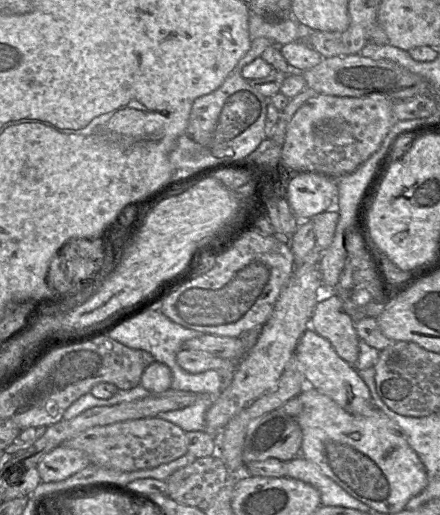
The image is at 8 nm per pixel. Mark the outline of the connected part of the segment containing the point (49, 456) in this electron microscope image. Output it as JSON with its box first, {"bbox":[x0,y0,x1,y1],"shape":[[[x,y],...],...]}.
{"bbox":[37,445,91,483],"shape":[[[60,445],[45,454],[37,463],[41,481],[49,483],[62,481],[91,464],[81,450]]]}

